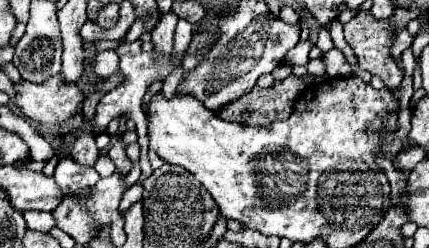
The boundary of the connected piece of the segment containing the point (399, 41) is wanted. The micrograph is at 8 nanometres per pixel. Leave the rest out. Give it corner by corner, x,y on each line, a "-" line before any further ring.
399,28
399,30
395,32
393,44
391,44
391,56
393,56
393,60
399,64
399,68
403,68
403,66
401,66
401,54
403,54
411,44
413,44
413,36
407,32
407,28

